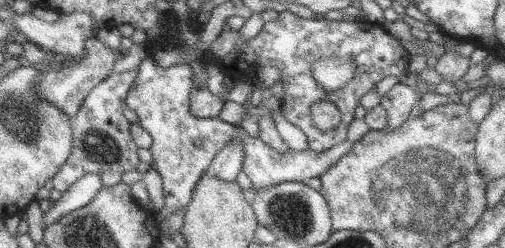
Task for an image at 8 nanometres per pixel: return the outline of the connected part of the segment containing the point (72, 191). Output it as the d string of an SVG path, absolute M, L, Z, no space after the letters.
M85 173L85 175L81 175L75 183L67 187L67 190L61 194L57 201L51 202L50 208L42 215L41 226L51 225L59 217L87 205L101 187L99 174Z

